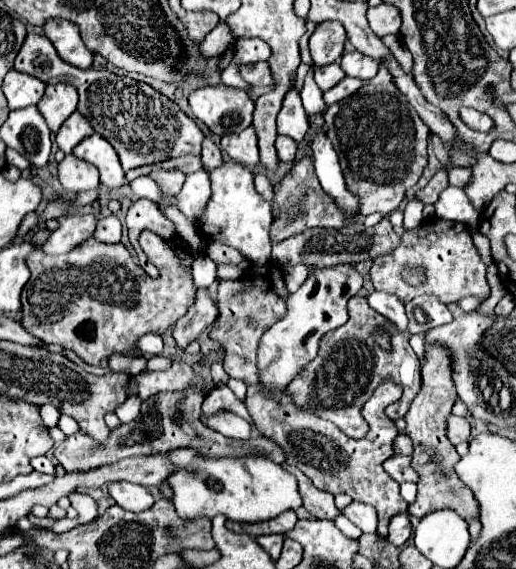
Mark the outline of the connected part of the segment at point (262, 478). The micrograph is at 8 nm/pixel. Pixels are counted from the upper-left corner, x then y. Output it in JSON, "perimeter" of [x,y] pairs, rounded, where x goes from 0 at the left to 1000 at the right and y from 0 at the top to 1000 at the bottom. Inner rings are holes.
{"perimeter":[[[341,787],[326,798],[326,805],[345,819],[322,840],[322,851],[333,861],[329,879],[341,893],[341,903],[353,914],[376,914],[384,907],[399,907],[411,914],[419,903],[434,903],[442,914],[453,914],[453,917],[508,917],[508,914],[535,910],[550,896],[574,896],[585,889],[574,837],[558,833],[543,815],[531,815],[516,801],[481,798],[481,801],[461,801],[461,805],[403,805],[388,798],[380,787]],[[465,805],[484,805],[484,822],[477,822]]]}

